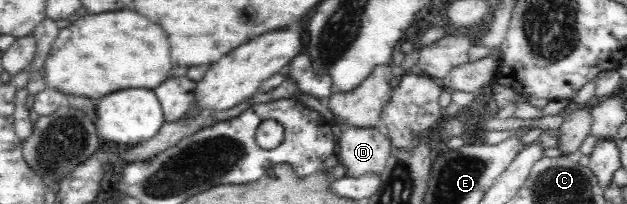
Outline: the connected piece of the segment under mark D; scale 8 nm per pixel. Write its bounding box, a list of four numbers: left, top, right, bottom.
[336,123,393,175]

